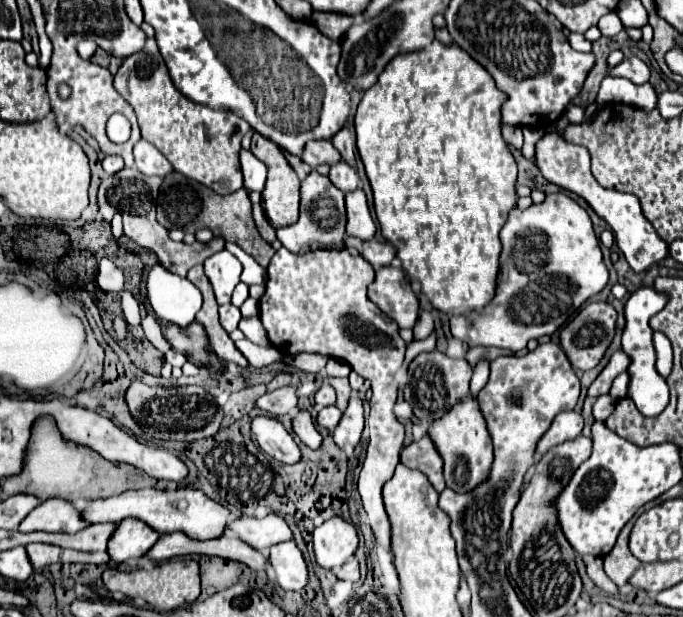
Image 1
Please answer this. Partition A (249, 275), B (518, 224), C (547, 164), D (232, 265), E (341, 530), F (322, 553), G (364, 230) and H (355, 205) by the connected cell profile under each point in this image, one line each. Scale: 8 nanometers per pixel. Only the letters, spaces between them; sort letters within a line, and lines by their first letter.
A
B
C
D
E F
G H

